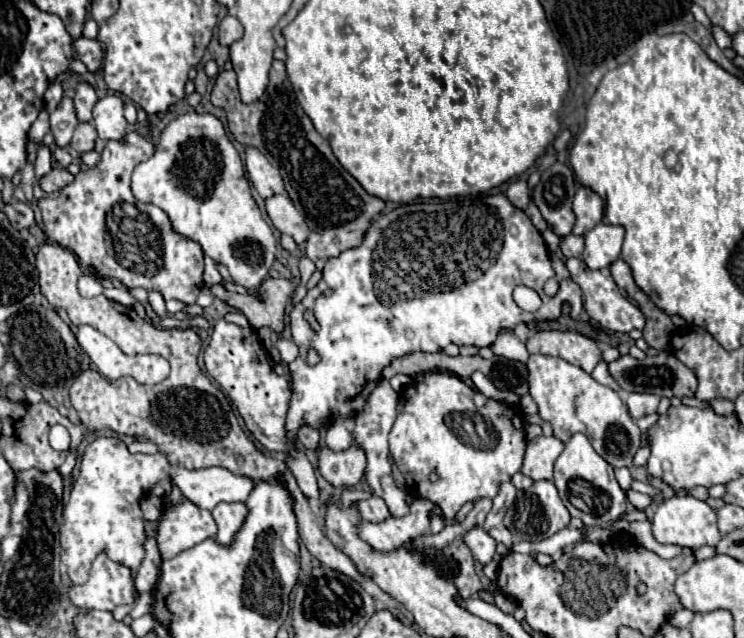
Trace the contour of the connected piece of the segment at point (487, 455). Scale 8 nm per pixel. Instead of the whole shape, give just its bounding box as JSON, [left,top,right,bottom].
[389,374,527,520]

